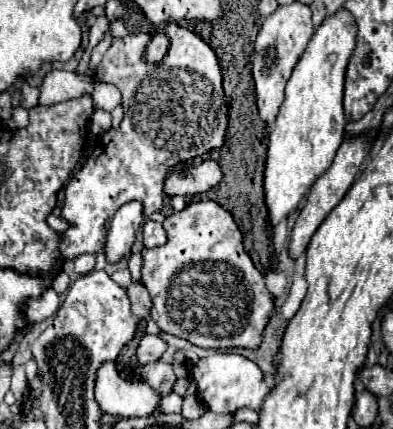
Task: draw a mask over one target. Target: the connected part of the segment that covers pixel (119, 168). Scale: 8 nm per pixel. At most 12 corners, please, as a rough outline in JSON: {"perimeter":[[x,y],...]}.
{"perimeter":[[174,22],[112,38],[96,82],[124,120],[66,184],[60,258],[98,254],[130,200],[220,148],[216,52]]}

